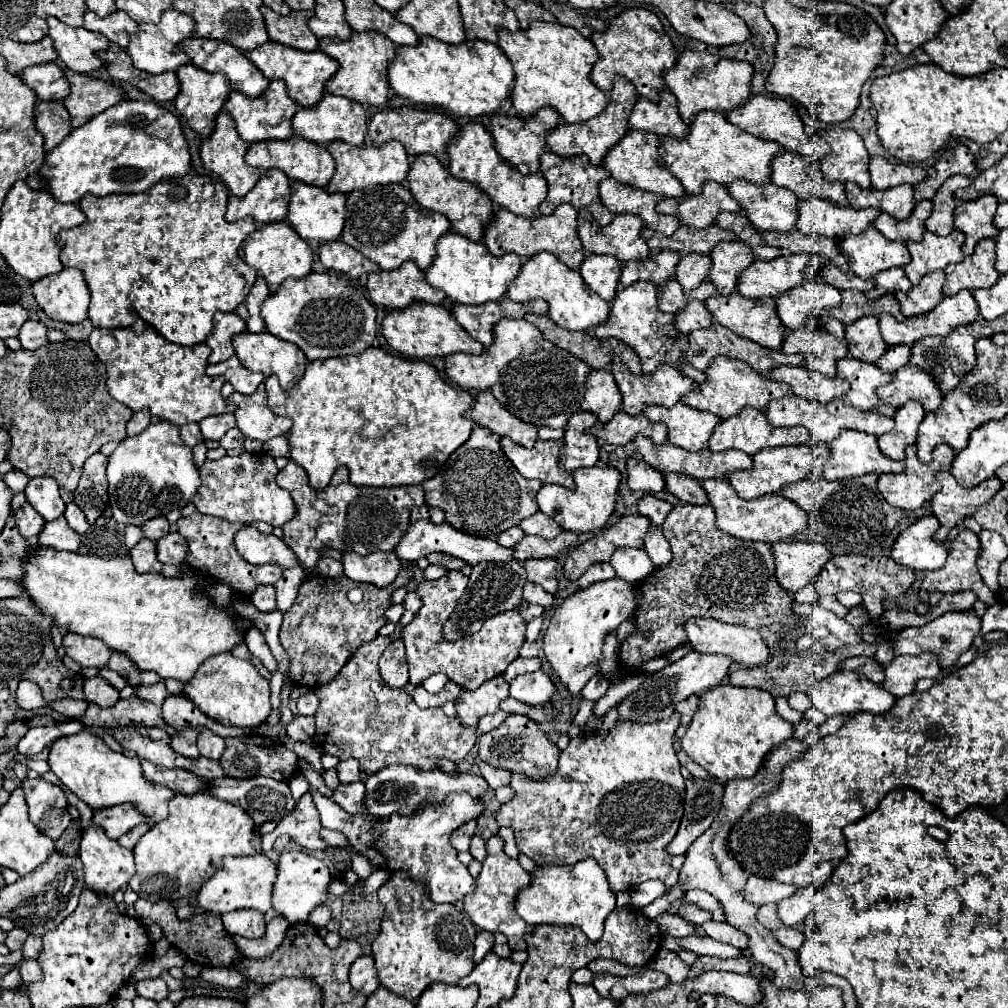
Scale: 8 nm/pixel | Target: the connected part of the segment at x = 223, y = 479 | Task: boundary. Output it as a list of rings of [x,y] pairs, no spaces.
[[[242,453],[238,457],[222,457],[218,461],[208,461],[200,469],[200,487],[192,495],[192,503],[200,513],[224,517],[228,521],[238,523],[254,523],[266,521],[274,527],[282,527],[288,523],[296,509],[288,491],[276,485],[278,467],[274,465],[274,457],[268,453]]]

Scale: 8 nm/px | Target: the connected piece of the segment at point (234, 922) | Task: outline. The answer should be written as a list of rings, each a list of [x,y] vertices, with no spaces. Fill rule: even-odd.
[[[240,909],[240,911],[224,913],[222,923],[228,929],[228,933],[246,939],[260,939],[266,933],[264,913],[256,909]]]

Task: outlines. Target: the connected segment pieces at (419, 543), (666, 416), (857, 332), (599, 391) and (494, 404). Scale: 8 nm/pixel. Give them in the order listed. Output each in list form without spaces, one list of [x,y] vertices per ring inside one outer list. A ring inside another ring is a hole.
[[[420,519],[420,521],[412,521],[408,531],[402,535],[400,543],[394,547],[394,553],[402,559],[402,561],[412,561],[416,563],[420,557],[426,557],[430,553],[446,553],[446,555],[452,555],[452,557],[462,557],[466,563],[470,565],[476,565],[480,561],[510,561],[512,559],[512,549],[506,549],[502,545],[498,545],[496,541],[492,539],[482,539],[482,537],[474,537],[474,535],[468,535],[464,531],[458,531],[454,529],[450,523],[432,523],[432,521],[426,521],[426,519]]]
[[[676,403],[674,407],[656,407],[646,405],[644,415],[650,421],[662,421],[668,427],[668,441],[688,451],[700,451],[706,447],[714,427],[720,419],[712,413],[696,411],[684,403]]]
[[[868,315],[846,325],[844,333],[846,333],[846,341],[848,341],[848,349],[852,357],[874,363],[880,355],[884,355],[886,345],[880,337],[880,329],[876,321],[878,321],[876,317]]]
[[[594,369],[586,379],[586,393],[580,405],[584,411],[596,413],[600,423],[608,423],[622,409],[620,391],[608,369]]]
[[[480,391],[474,399],[474,405],[464,415],[476,421],[480,427],[498,433],[500,437],[510,437],[522,447],[530,449],[538,441],[538,429],[508,413],[490,391]]]

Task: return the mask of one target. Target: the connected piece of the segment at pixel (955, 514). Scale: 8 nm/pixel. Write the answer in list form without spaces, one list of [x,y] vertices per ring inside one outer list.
[[[948,471],[936,473],[936,481],[940,483],[940,491],[930,499],[930,505],[934,517],[940,521],[940,527],[934,533],[934,539],[938,543],[946,539],[950,529],[954,529],[958,521],[972,515],[980,505],[988,503],[1002,487],[998,477],[990,477],[988,481],[982,481],[972,489],[964,489]]]

